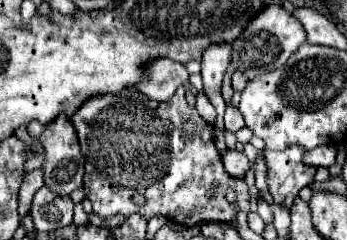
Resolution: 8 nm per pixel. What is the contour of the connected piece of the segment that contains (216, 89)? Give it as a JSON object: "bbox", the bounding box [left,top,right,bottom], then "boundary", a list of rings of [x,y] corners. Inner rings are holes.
{"bbox":[201,44,231,156],"boundary":[[[217,44],[209,46],[203,52],[201,62],[201,76],[203,76],[203,90],[209,98],[209,102],[215,106],[217,112],[215,126],[215,144],[221,156],[226,152],[224,137],[224,114],[227,104],[221,94],[221,82],[225,76],[225,70],[231,62],[231,44]]]}

